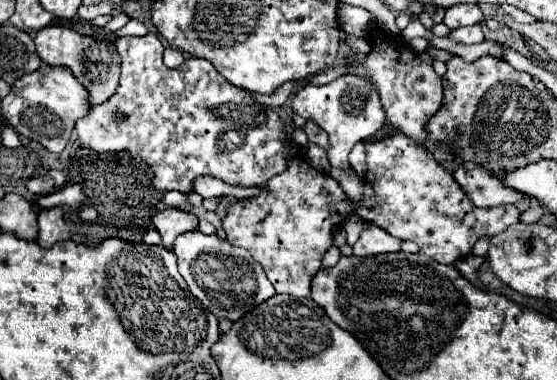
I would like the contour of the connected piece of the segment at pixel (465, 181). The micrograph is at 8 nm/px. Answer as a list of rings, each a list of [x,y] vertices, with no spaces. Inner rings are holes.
[[[459,166],[453,172],[453,178],[463,188],[467,198],[479,208],[515,204],[525,198],[523,192],[515,192],[513,188],[505,186],[505,182],[495,172],[481,166],[475,166],[475,168]]]

